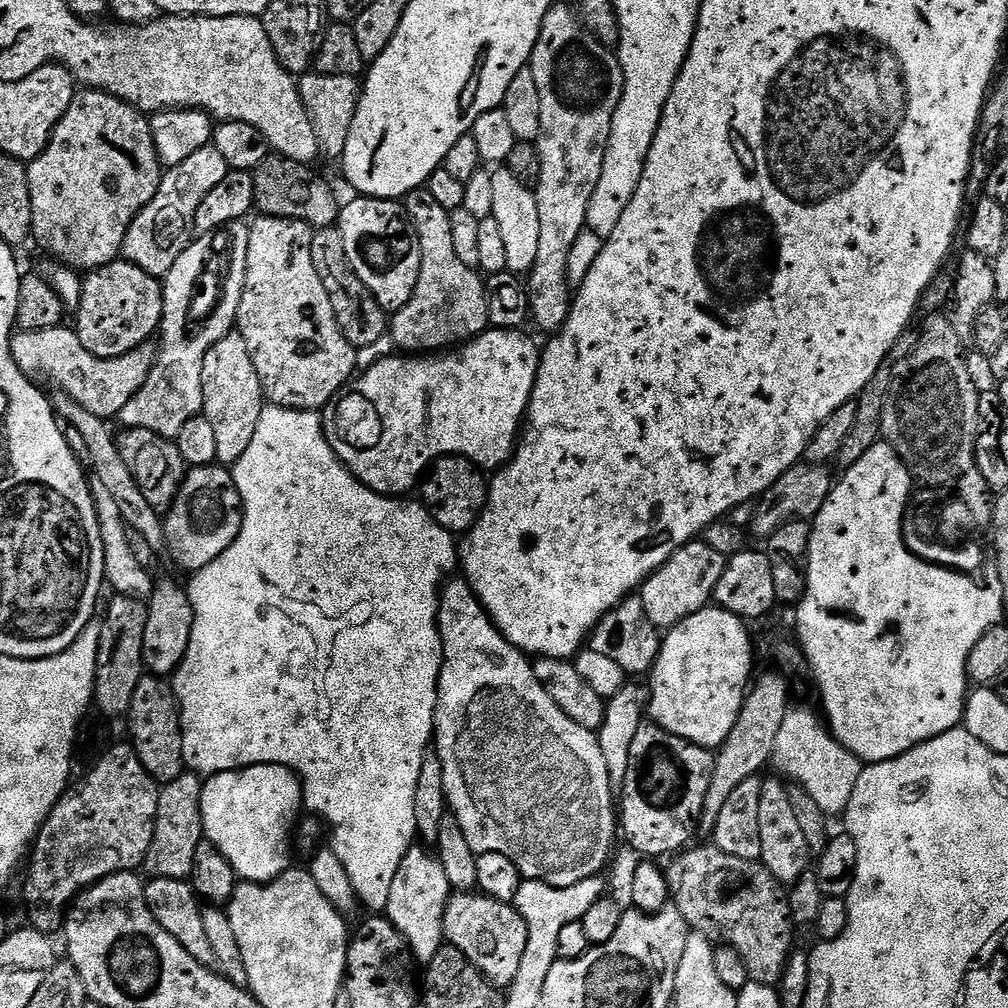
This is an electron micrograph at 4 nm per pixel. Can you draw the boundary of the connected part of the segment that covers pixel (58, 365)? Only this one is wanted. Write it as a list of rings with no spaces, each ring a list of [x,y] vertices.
[[[68,326],[37,332],[17,331],[12,337],[14,362],[18,362],[20,369],[29,377],[36,378],[41,372],[60,387],[63,395],[90,410],[90,414],[105,418],[119,417],[122,406],[126,406],[126,402],[130,402],[146,382],[156,360],[156,352],[150,349],[148,346],[135,348],[118,358],[100,360],[82,346],[76,331]]]

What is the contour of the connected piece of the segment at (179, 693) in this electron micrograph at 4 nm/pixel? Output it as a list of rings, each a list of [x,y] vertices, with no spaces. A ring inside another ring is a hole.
[[[269,403],[262,410],[262,418],[258,418],[258,430],[254,430],[254,439],[250,441],[246,454],[231,465],[230,471],[244,510],[242,530],[230,547],[222,550],[210,566],[199,569],[193,575],[196,577],[192,585],[187,585],[186,591],[192,597],[194,626],[190,646],[186,646],[186,654],[170,683],[176,691],[180,749],[185,769],[201,778],[248,768],[252,764],[281,764],[295,772],[304,786],[304,808],[312,811],[309,813],[313,817],[326,821],[330,836],[332,832],[330,847],[346,868],[359,903],[368,907],[369,913],[380,914],[384,912],[386,902],[390,902],[394,874],[398,874],[406,850],[412,848],[418,836],[414,822],[414,793],[418,791],[422,758],[434,740],[438,678],[444,665],[444,647],[438,626],[440,594],[449,575],[447,572],[457,567],[458,540],[431,516],[423,503],[408,500],[412,498],[383,496],[381,492],[367,488],[336,457],[330,442],[324,437],[323,427],[308,428],[308,416],[307,408]]]

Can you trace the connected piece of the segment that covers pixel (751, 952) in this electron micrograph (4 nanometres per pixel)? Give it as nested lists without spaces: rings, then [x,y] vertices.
[[[714,846],[696,847],[681,851],[676,858],[680,860],[673,859],[673,864],[667,865],[668,887],[674,893],[675,907],[680,909],[682,918],[686,918],[692,932],[701,932],[709,940],[733,948],[742,958],[742,962],[746,962],[751,983],[779,985],[788,965],[788,957],[794,951],[794,925],[785,885],[776,880],[774,874],[770,874],[770,870],[765,868],[763,863],[733,858],[731,854],[722,854],[722,850]]]

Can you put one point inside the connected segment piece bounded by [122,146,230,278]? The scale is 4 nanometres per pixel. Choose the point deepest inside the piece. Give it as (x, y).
(165, 227)

